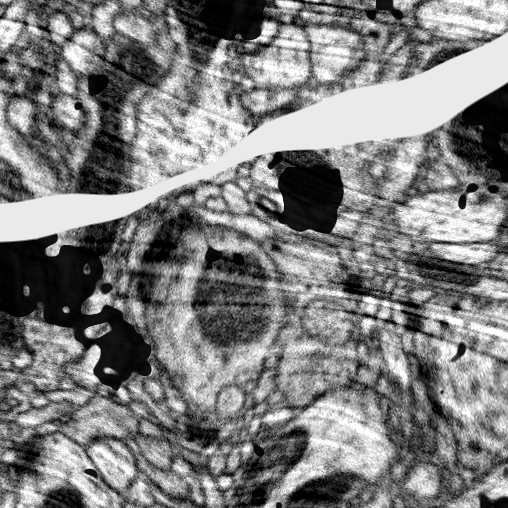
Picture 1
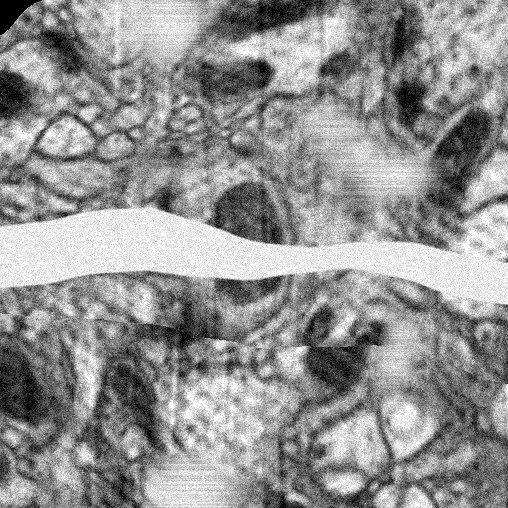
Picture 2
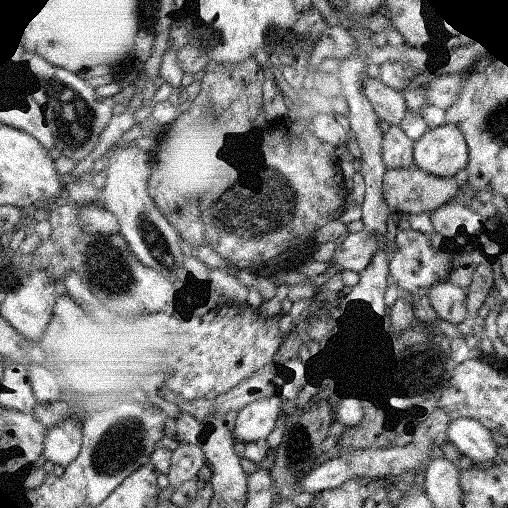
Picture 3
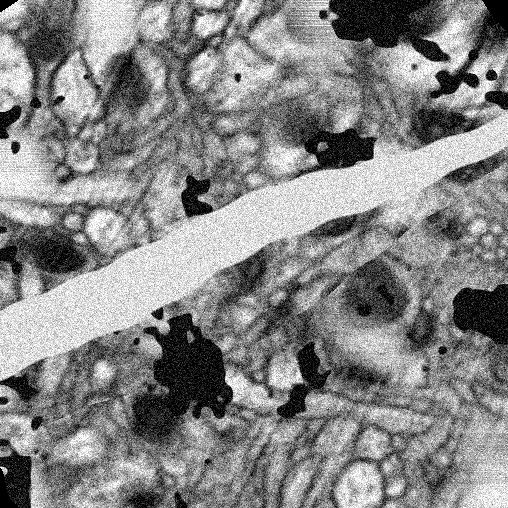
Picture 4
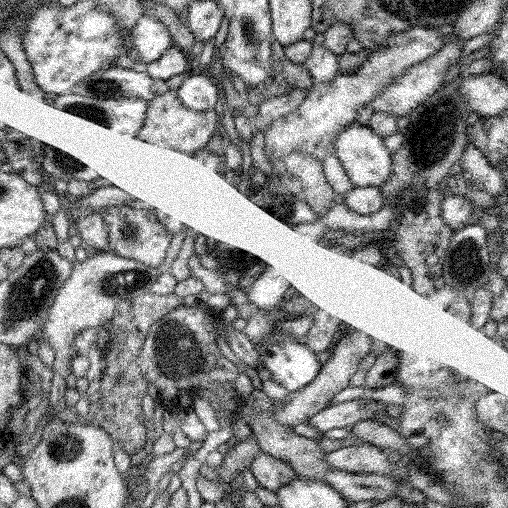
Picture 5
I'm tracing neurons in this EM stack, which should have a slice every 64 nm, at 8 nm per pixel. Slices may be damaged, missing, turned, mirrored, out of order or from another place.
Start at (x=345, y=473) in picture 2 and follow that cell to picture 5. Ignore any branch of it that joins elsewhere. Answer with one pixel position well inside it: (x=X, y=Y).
(x=197, y=93)

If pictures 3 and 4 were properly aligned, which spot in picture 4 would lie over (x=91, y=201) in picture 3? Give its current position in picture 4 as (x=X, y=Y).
(x=359, y=123)

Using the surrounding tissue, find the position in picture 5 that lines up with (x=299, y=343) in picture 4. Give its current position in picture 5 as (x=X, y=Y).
(x=264, y=349)

